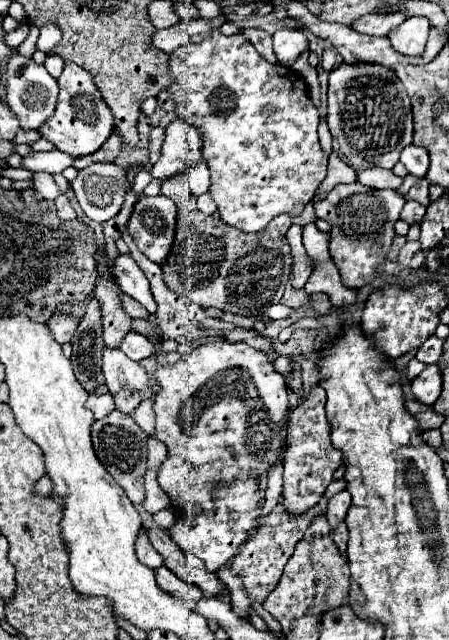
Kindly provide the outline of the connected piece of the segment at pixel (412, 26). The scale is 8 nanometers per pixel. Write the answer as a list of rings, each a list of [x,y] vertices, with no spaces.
[[[411,16],[395,30],[391,30],[387,38],[391,40],[391,46],[397,52],[417,56],[417,52],[425,52],[427,36],[429,36],[429,20],[423,16]]]

